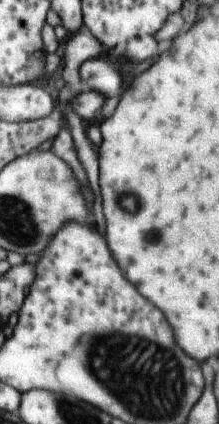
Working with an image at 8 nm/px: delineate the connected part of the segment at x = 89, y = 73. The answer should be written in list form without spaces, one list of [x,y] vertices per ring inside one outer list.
[[[94,58],[78,66],[82,82],[90,90],[100,90],[106,96],[120,96],[124,80],[118,76],[118,64],[110,62],[108,58]]]

